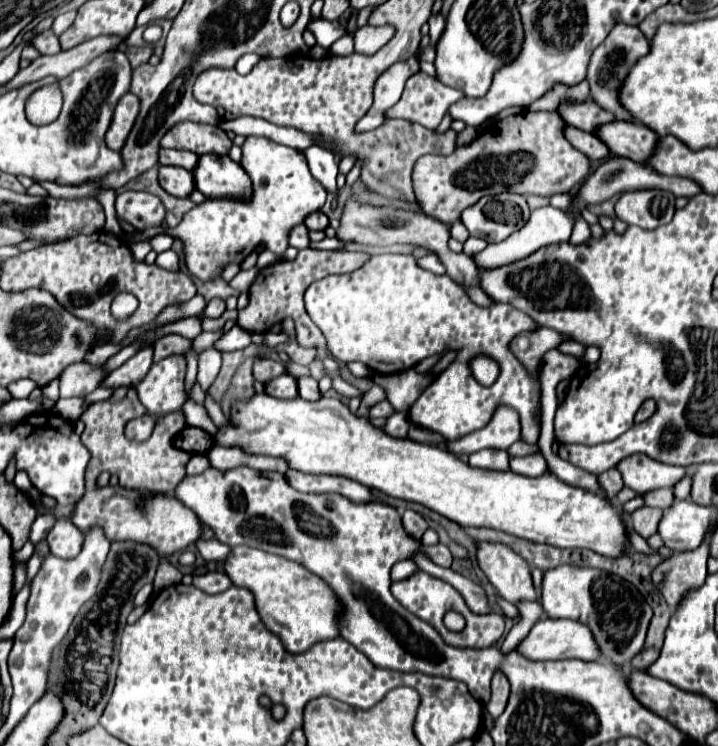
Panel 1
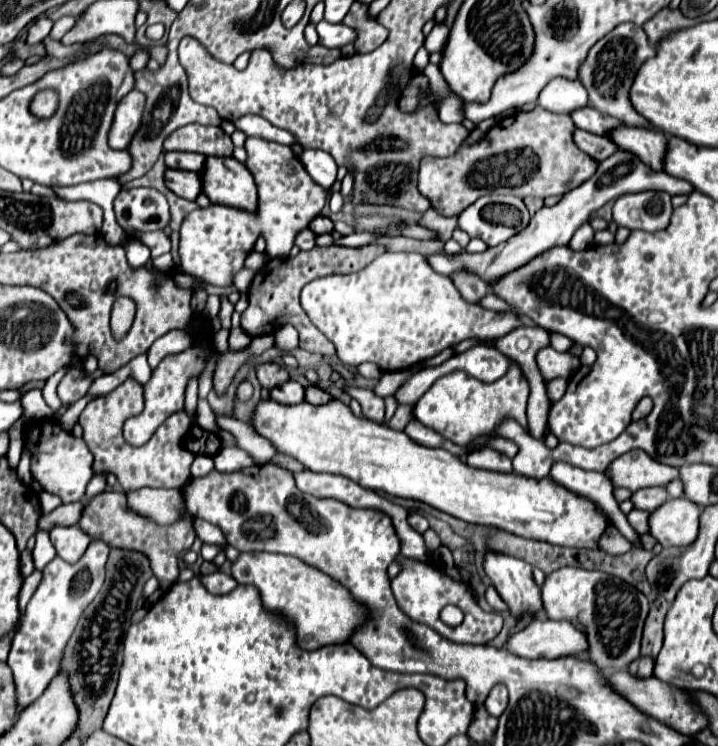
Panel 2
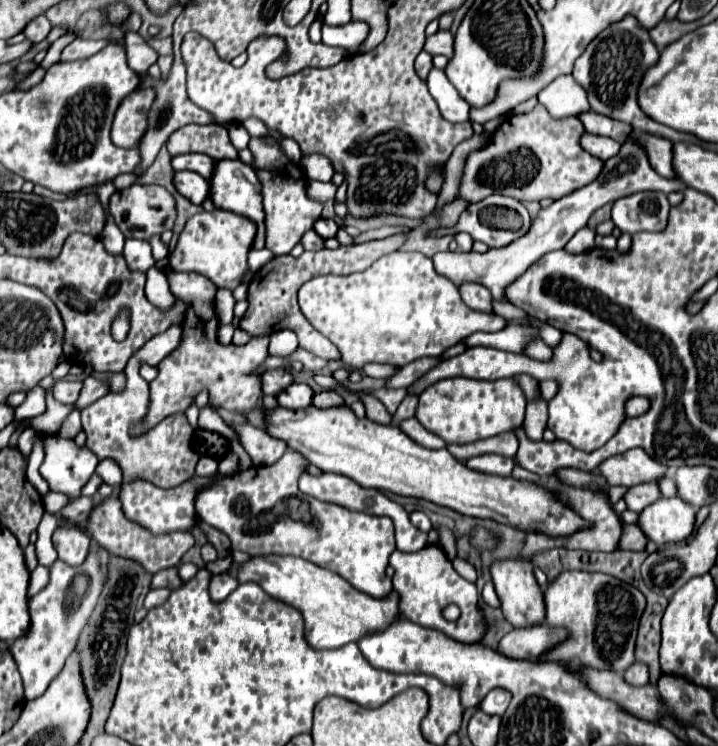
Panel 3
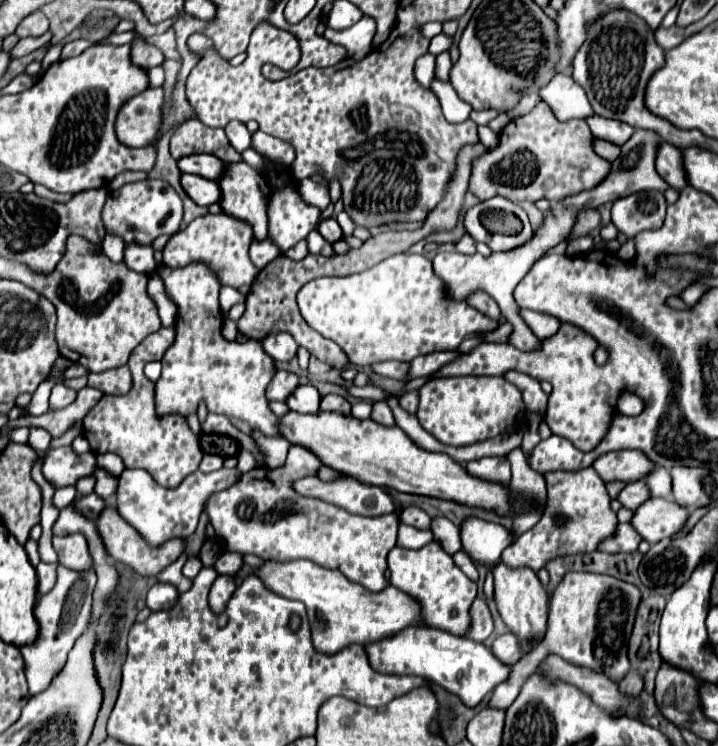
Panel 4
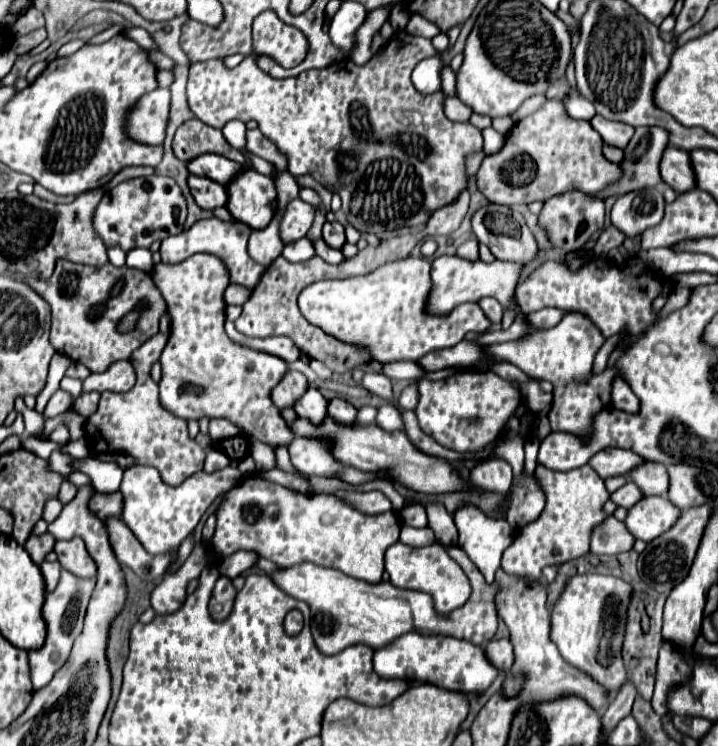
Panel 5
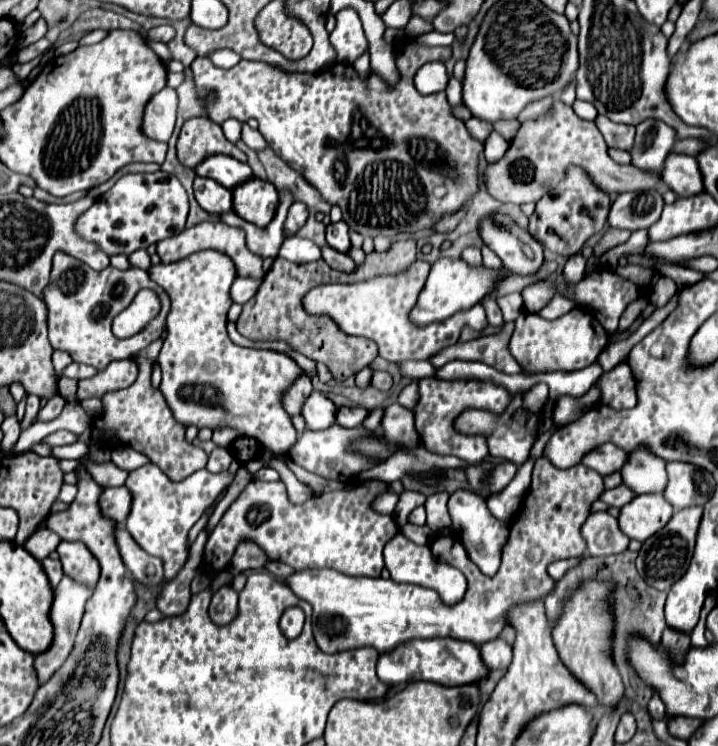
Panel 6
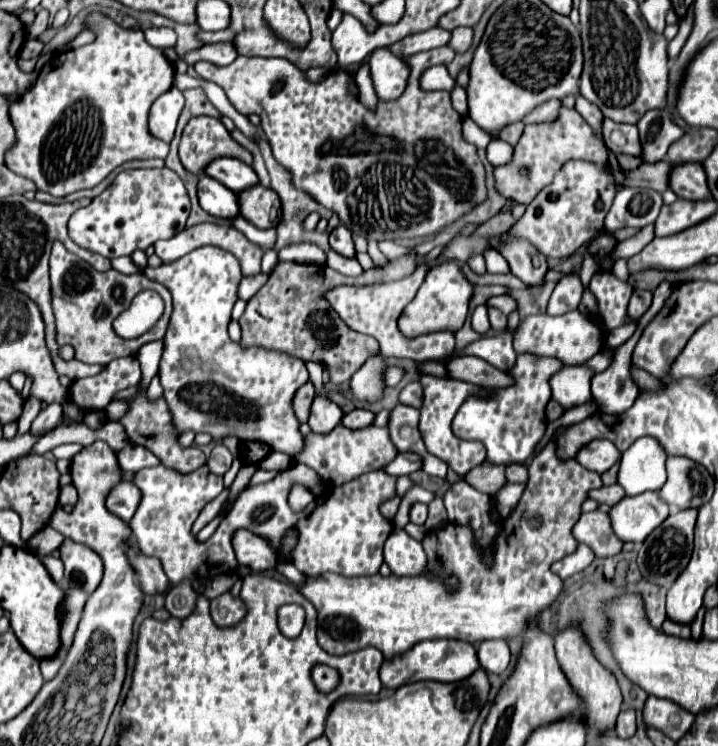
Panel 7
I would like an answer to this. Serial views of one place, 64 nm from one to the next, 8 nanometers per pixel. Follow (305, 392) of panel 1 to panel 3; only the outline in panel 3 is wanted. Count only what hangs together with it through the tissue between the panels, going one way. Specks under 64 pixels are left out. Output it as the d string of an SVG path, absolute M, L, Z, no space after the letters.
M322 390L314 394L314 406L316 408L336 408L336 406L344 406L344 400L340 394L332 390Z

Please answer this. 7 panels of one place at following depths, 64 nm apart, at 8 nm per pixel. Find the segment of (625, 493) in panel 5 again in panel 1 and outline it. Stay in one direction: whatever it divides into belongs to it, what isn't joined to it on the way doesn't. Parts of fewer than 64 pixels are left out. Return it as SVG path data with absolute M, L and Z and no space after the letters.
M660 488L660 490L646 492L646 494L642 494L642 498L644 498L644 504L646 506L662 508L662 510L666 510L674 502L674 496L672 496L672 490L670 488Z

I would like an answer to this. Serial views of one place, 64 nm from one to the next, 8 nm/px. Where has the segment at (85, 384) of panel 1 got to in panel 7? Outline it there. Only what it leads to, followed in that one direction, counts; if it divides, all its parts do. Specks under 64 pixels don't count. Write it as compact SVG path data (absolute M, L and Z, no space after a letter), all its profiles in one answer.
M48 404L48 408L42 410L36 416L36 420L32 422L32 428L30 428L32 436L36 436L36 438L44 436L46 432L50 432L58 424L60 418L62 418L62 406L60 404Z

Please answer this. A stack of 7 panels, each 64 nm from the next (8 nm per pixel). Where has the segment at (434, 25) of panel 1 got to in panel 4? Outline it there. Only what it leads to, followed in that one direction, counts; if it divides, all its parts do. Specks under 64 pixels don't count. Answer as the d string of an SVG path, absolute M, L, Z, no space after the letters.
M443 32L430 40L428 51L435 56L442 52L449 51L453 63L459 58L459 50L454 40L449 36L446 36Z

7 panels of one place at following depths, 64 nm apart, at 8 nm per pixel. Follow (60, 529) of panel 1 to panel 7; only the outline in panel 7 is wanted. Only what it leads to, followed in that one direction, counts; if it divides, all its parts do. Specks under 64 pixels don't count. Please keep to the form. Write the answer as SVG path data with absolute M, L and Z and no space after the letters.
M68 538L62 542L60 552L62 552L60 558L66 568L60 586L64 590L80 588L82 592L92 594L98 588L104 574L104 564L100 556L92 548Z

